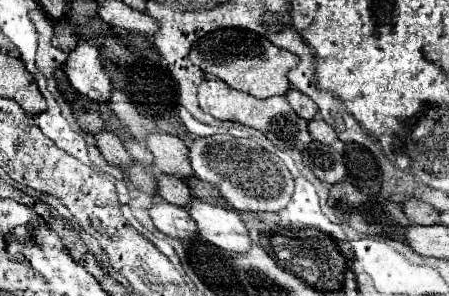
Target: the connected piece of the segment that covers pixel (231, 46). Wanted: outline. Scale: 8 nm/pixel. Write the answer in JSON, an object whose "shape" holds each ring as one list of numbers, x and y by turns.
{"shape":[[222,28,204,34,192,44,190,60,202,72,208,72,220,80,224,80,230,88,246,92,254,98,268,98,268,96,284,96,288,86,288,70,298,64,298,56,274,46,270,40,240,28]]}

